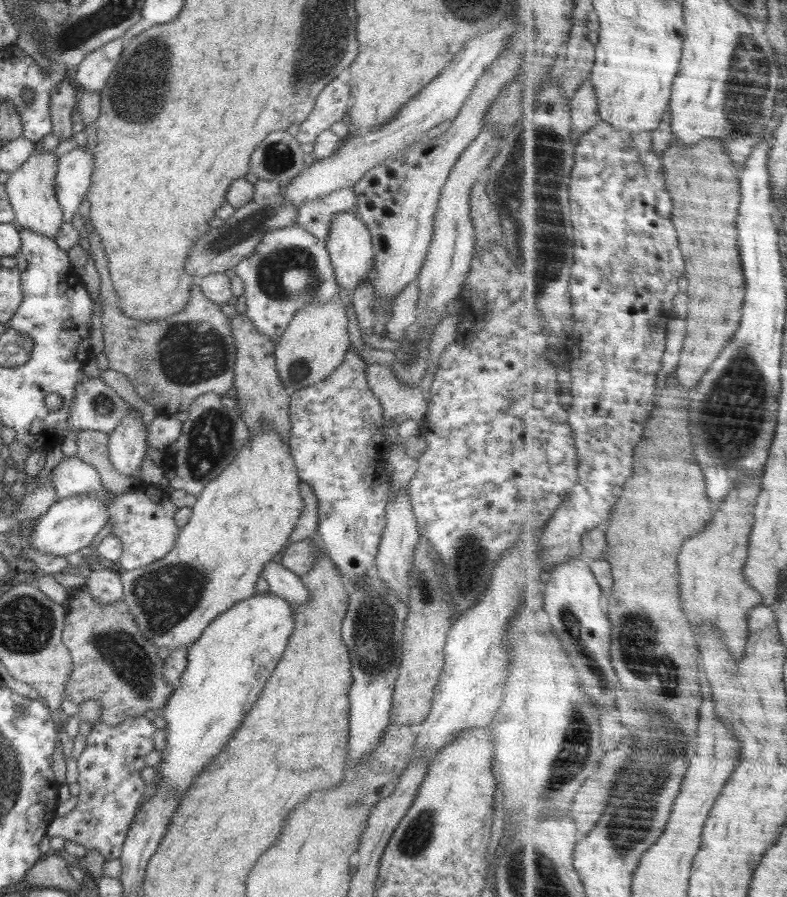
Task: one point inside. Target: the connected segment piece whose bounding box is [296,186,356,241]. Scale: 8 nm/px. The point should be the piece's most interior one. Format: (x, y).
(315, 216)

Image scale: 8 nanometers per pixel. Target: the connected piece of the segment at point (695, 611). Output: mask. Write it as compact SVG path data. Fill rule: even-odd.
M763 476L744 480L742 486L738 486L736 492L730 494L730 500L726 500L726 504L716 512L714 524L710 524L706 532L692 536L682 550L682 590L686 612L690 614L696 630L704 622L718 624L724 630L736 658L742 658L748 646L748 614L764 602L762 594L748 582L745 571L750 554L750 534L756 524L756 504L764 490L763 482Z

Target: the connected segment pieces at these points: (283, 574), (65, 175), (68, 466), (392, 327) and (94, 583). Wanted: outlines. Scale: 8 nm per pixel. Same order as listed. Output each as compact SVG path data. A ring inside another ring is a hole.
M270 561L265 564L261 577L266 580L269 590L276 596L280 596L290 603L305 605L308 602L310 593L301 578L285 566Z
M79 136L79 145L80 147L76 147L62 155L57 164L54 192L60 203L61 209L63 210L64 222L71 222L72 217L76 214L80 203L87 195L88 189L90 188L93 173L94 149L93 154L88 153L88 151L86 151L86 142L81 136Z
M65 456L50 476L50 483L60 499L84 493L105 496L106 486L100 474L77 456Z
M418 278L406 285L406 288L397 294L391 306L389 321L385 324L385 333L390 340L400 341L405 336L405 331L416 321L417 301L420 288Z
M117 568L94 570L85 585L101 605L107 605L123 598L123 584L120 570Z

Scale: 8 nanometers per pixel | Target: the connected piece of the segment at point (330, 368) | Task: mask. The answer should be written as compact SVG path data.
M340 298L312 303L294 313L286 331L275 344L276 370L287 394L291 396L334 373L342 366L350 346L346 308Z

